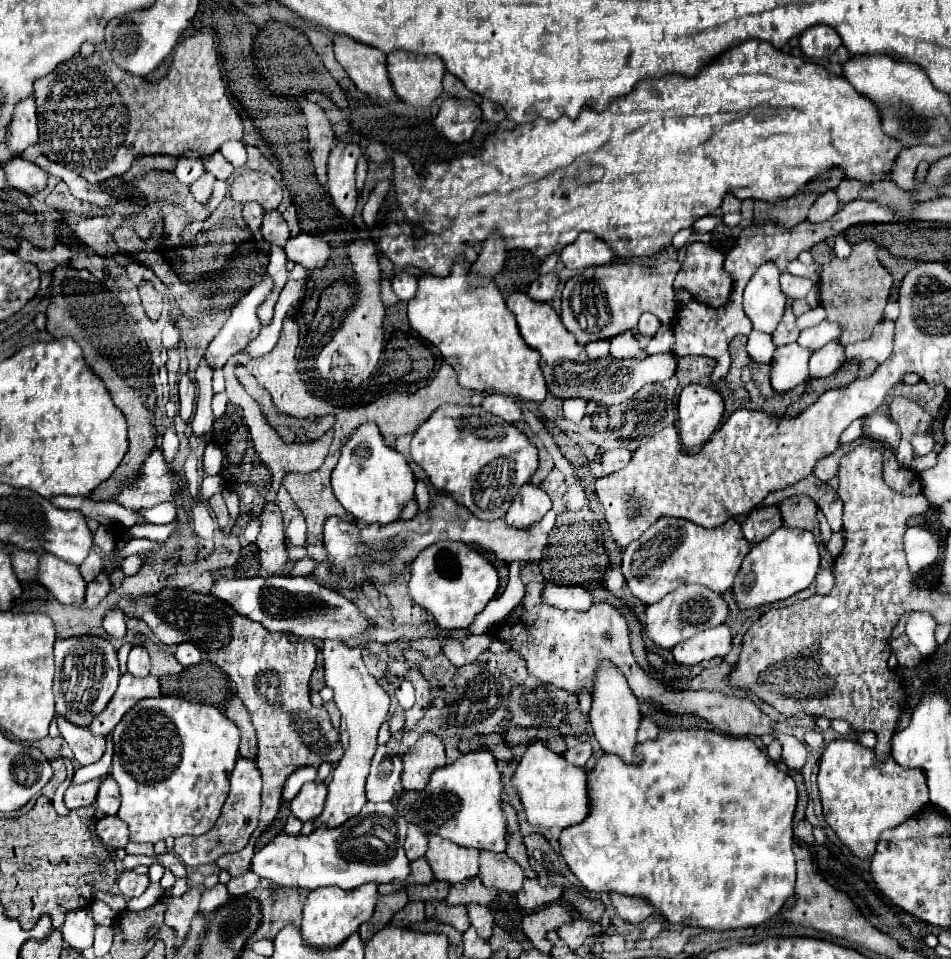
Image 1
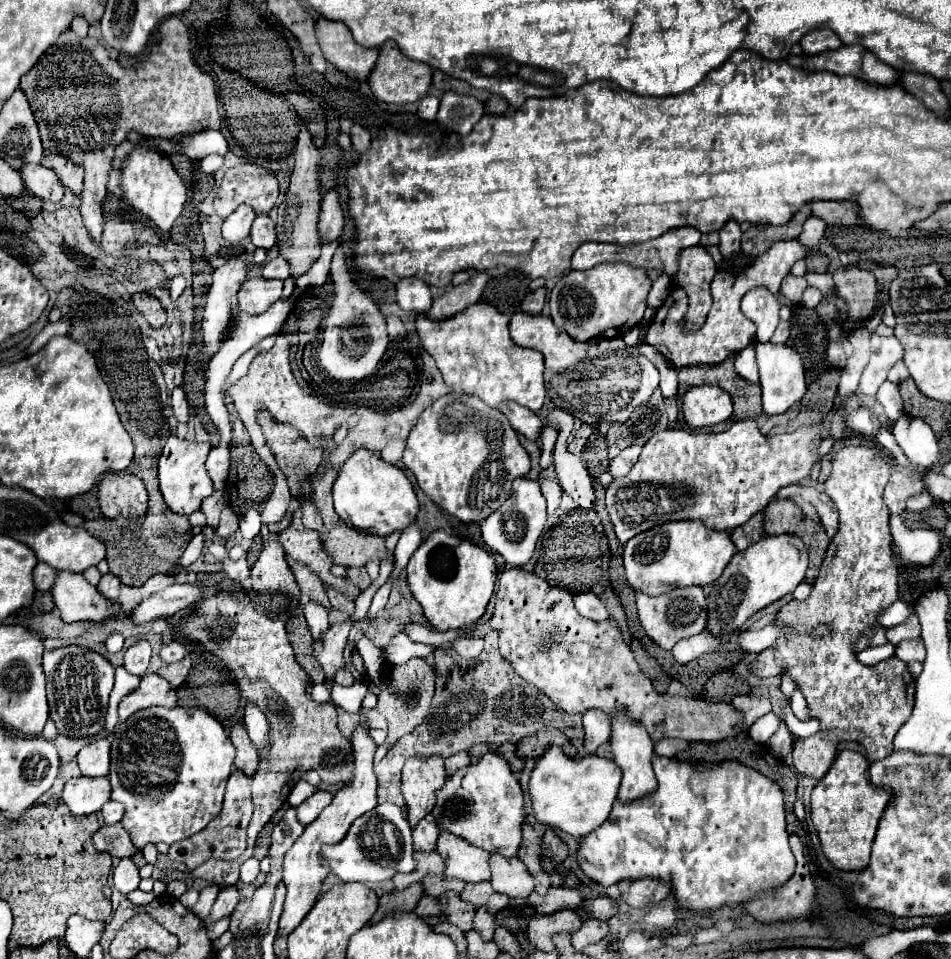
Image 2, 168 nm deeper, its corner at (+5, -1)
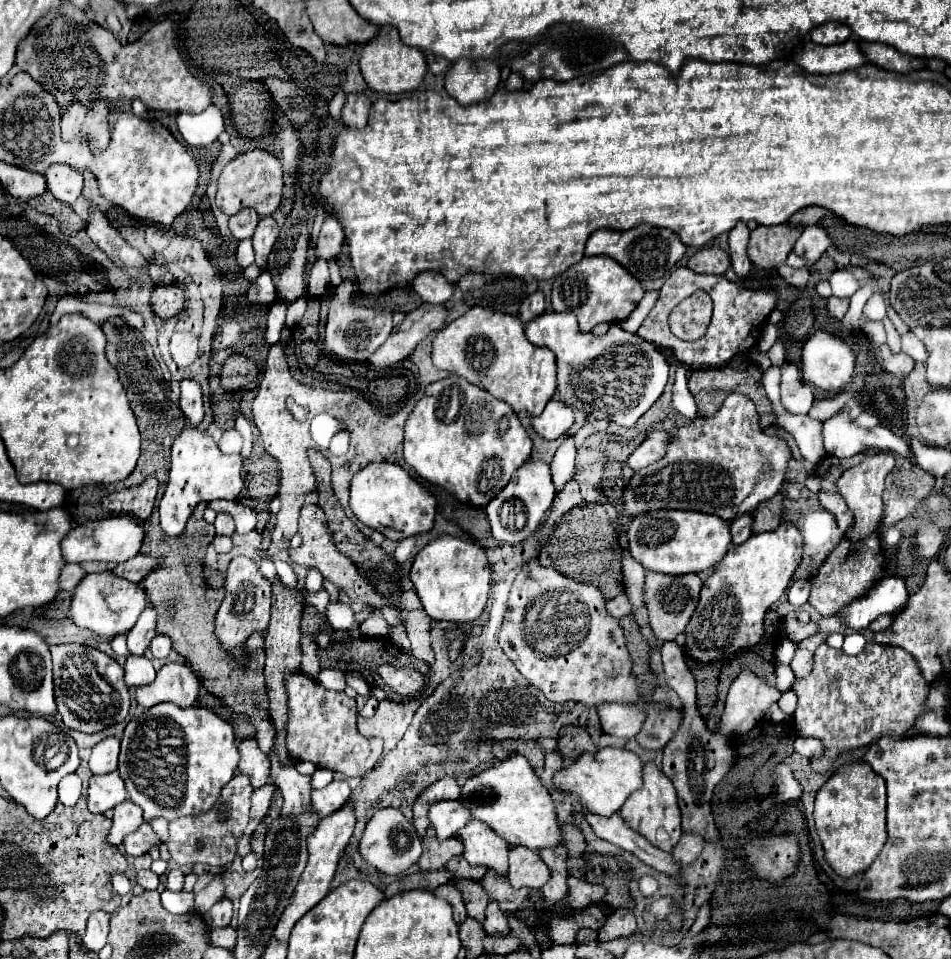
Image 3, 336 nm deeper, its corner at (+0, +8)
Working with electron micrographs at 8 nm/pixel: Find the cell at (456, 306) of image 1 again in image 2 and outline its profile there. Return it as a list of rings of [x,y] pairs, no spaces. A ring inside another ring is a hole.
[[[477,302],[465,312],[441,322],[419,314],[415,318],[415,328],[423,348],[437,362],[447,386],[469,396],[477,396],[493,408],[497,408],[501,402],[513,400],[533,412],[541,410],[545,400],[543,356],[537,350],[527,350],[513,344],[507,314],[501,314],[491,304]]]

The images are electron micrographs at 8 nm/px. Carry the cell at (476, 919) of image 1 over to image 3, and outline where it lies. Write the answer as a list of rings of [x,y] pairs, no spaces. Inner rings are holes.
[[[490,901],[488,909],[486,909],[486,919],[484,919],[482,927],[484,927],[484,931],[488,935],[494,935],[494,937],[508,935],[510,927],[508,927],[508,921],[506,921],[506,913],[498,907],[496,901]]]

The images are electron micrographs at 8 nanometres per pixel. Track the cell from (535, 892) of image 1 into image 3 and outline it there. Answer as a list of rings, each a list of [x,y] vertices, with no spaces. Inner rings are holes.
[[[568,877],[568,895],[566,895],[566,903],[572,909],[584,909],[588,905],[600,903],[604,897],[606,889],[602,885],[592,885],[586,883],[584,879],[576,879],[576,877]]]

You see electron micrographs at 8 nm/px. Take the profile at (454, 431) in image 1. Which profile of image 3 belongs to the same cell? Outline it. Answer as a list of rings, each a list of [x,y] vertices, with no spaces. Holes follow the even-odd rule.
[[[458,375],[428,385],[404,429],[406,465],[422,479],[444,487],[458,501],[474,507],[490,503],[532,453],[532,441],[514,409],[500,399],[490,397],[472,405],[470,411],[466,405],[466,379]]]

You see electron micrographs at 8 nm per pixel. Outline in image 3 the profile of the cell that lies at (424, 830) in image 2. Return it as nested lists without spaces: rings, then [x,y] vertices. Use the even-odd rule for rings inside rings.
[[[438,801],[430,807],[430,825],[436,829],[438,841],[446,841],[456,835],[470,821],[470,813],[460,805],[460,801]]]

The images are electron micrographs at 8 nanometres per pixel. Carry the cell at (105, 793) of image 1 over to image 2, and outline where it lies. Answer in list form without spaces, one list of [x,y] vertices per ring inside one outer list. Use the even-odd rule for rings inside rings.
[[[111,800],[109,804],[105,804],[105,808],[101,810],[101,814],[103,814],[105,824],[117,824],[117,822],[121,822],[121,818],[125,816],[125,806]]]

